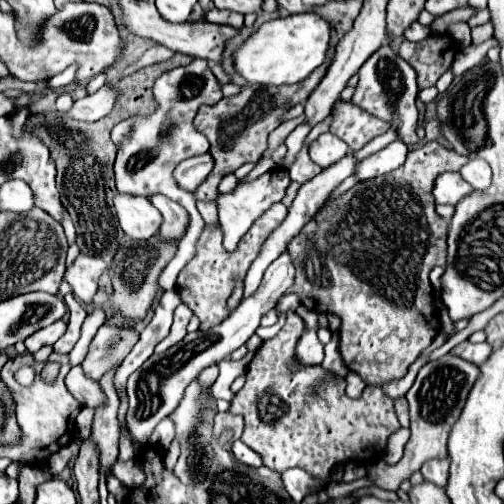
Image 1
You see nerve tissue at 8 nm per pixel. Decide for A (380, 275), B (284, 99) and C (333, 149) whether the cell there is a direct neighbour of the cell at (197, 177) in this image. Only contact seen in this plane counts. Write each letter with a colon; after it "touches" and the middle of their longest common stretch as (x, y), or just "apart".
A: apart
B: touches (209, 173)
C: apart

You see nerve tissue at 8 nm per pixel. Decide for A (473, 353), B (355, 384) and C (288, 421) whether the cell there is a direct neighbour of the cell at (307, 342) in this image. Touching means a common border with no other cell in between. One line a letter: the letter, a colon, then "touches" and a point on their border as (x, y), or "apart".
A: apart
B: apart
C: touches (296, 344)

